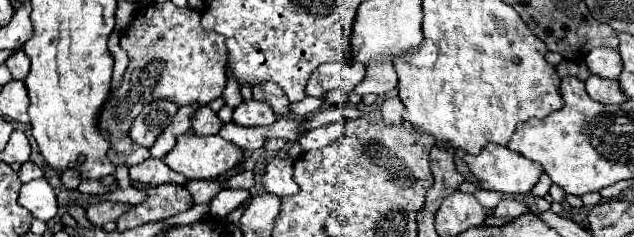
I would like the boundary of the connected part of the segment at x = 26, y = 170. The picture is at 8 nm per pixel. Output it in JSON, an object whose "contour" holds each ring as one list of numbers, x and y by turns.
{"contour":[[24,162,18,174,20,174,20,180,22,182,30,182,30,180,36,180,36,178,42,178,44,176,44,172,36,164,32,164,32,162]]}

